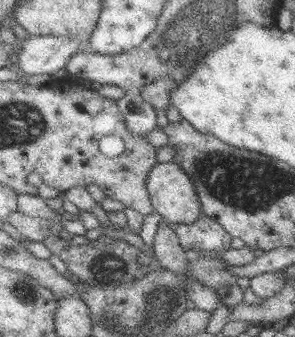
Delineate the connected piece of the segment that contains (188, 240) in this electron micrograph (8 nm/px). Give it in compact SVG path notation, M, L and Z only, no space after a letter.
M200 215L196 221L189 224L170 224L167 226L177 235L178 243L185 252L193 249L196 252L215 251L222 253L230 247L232 236L207 215Z

